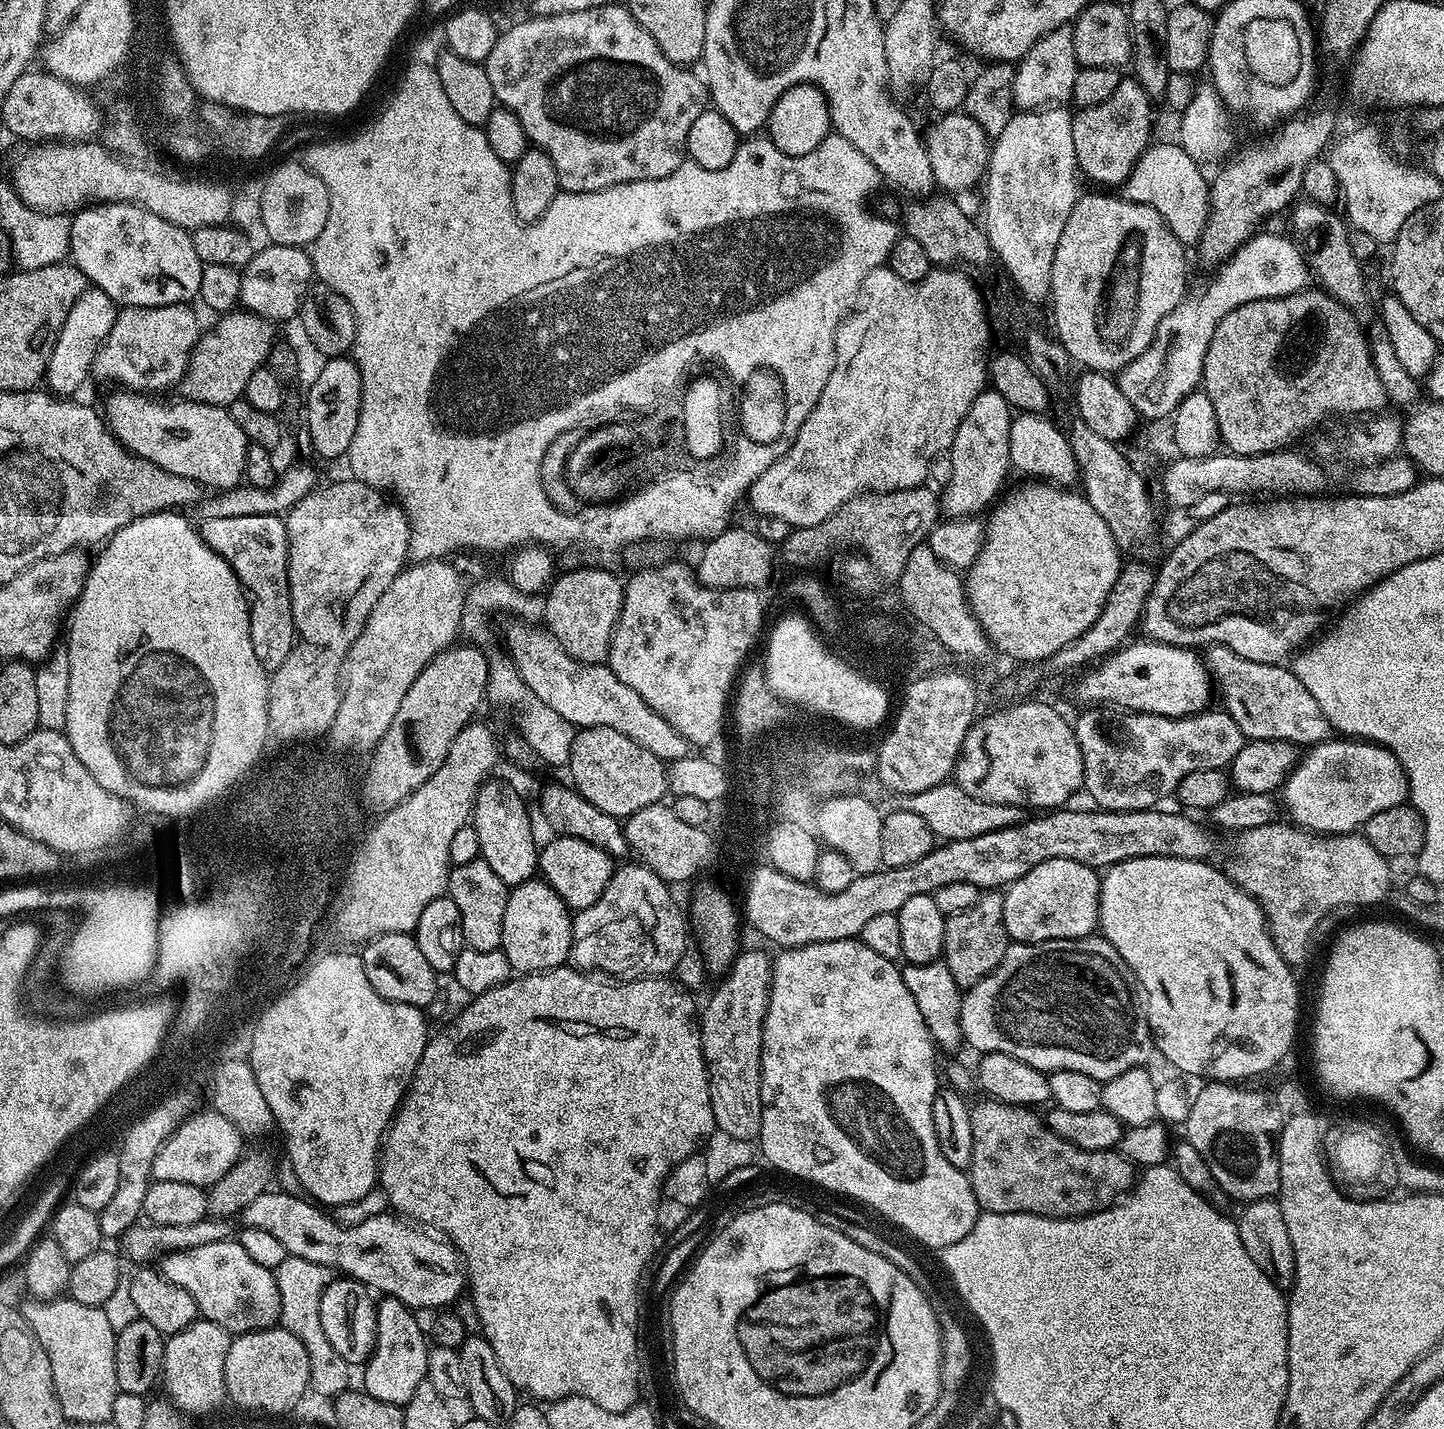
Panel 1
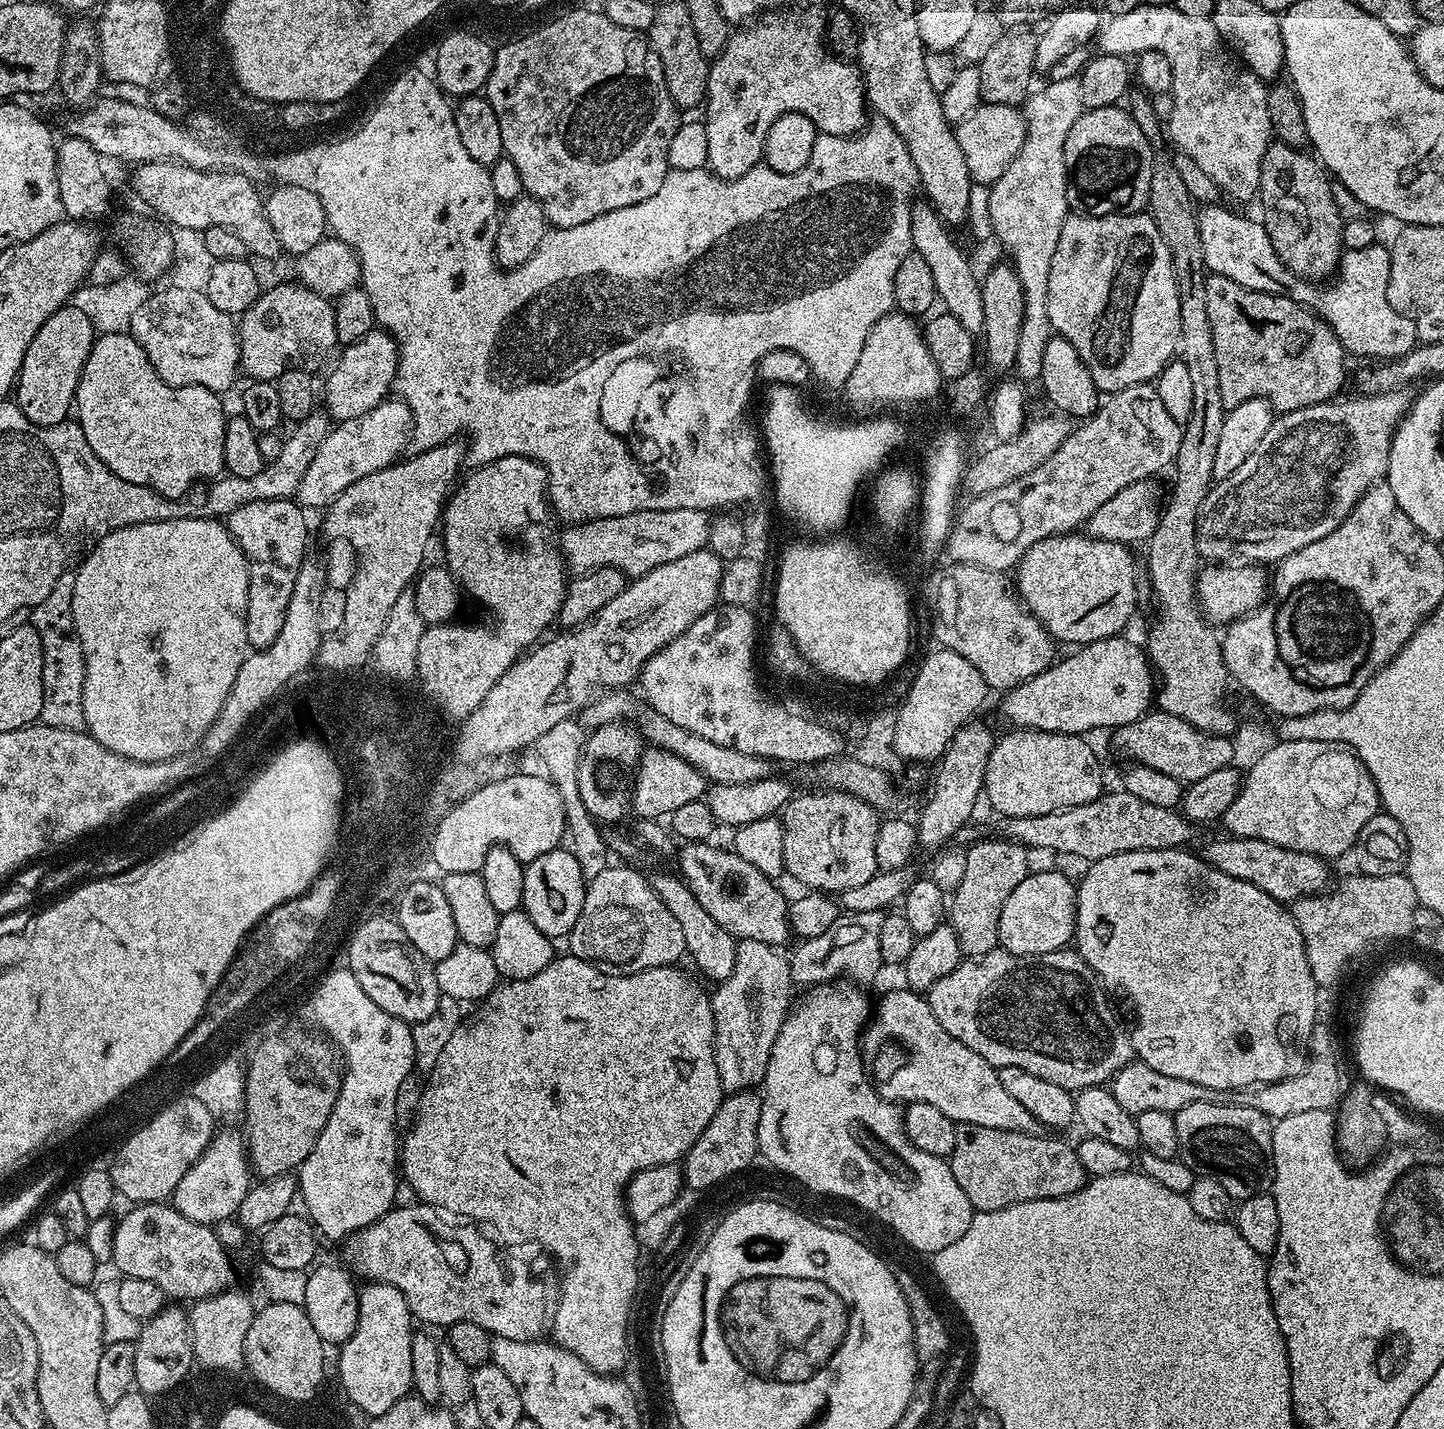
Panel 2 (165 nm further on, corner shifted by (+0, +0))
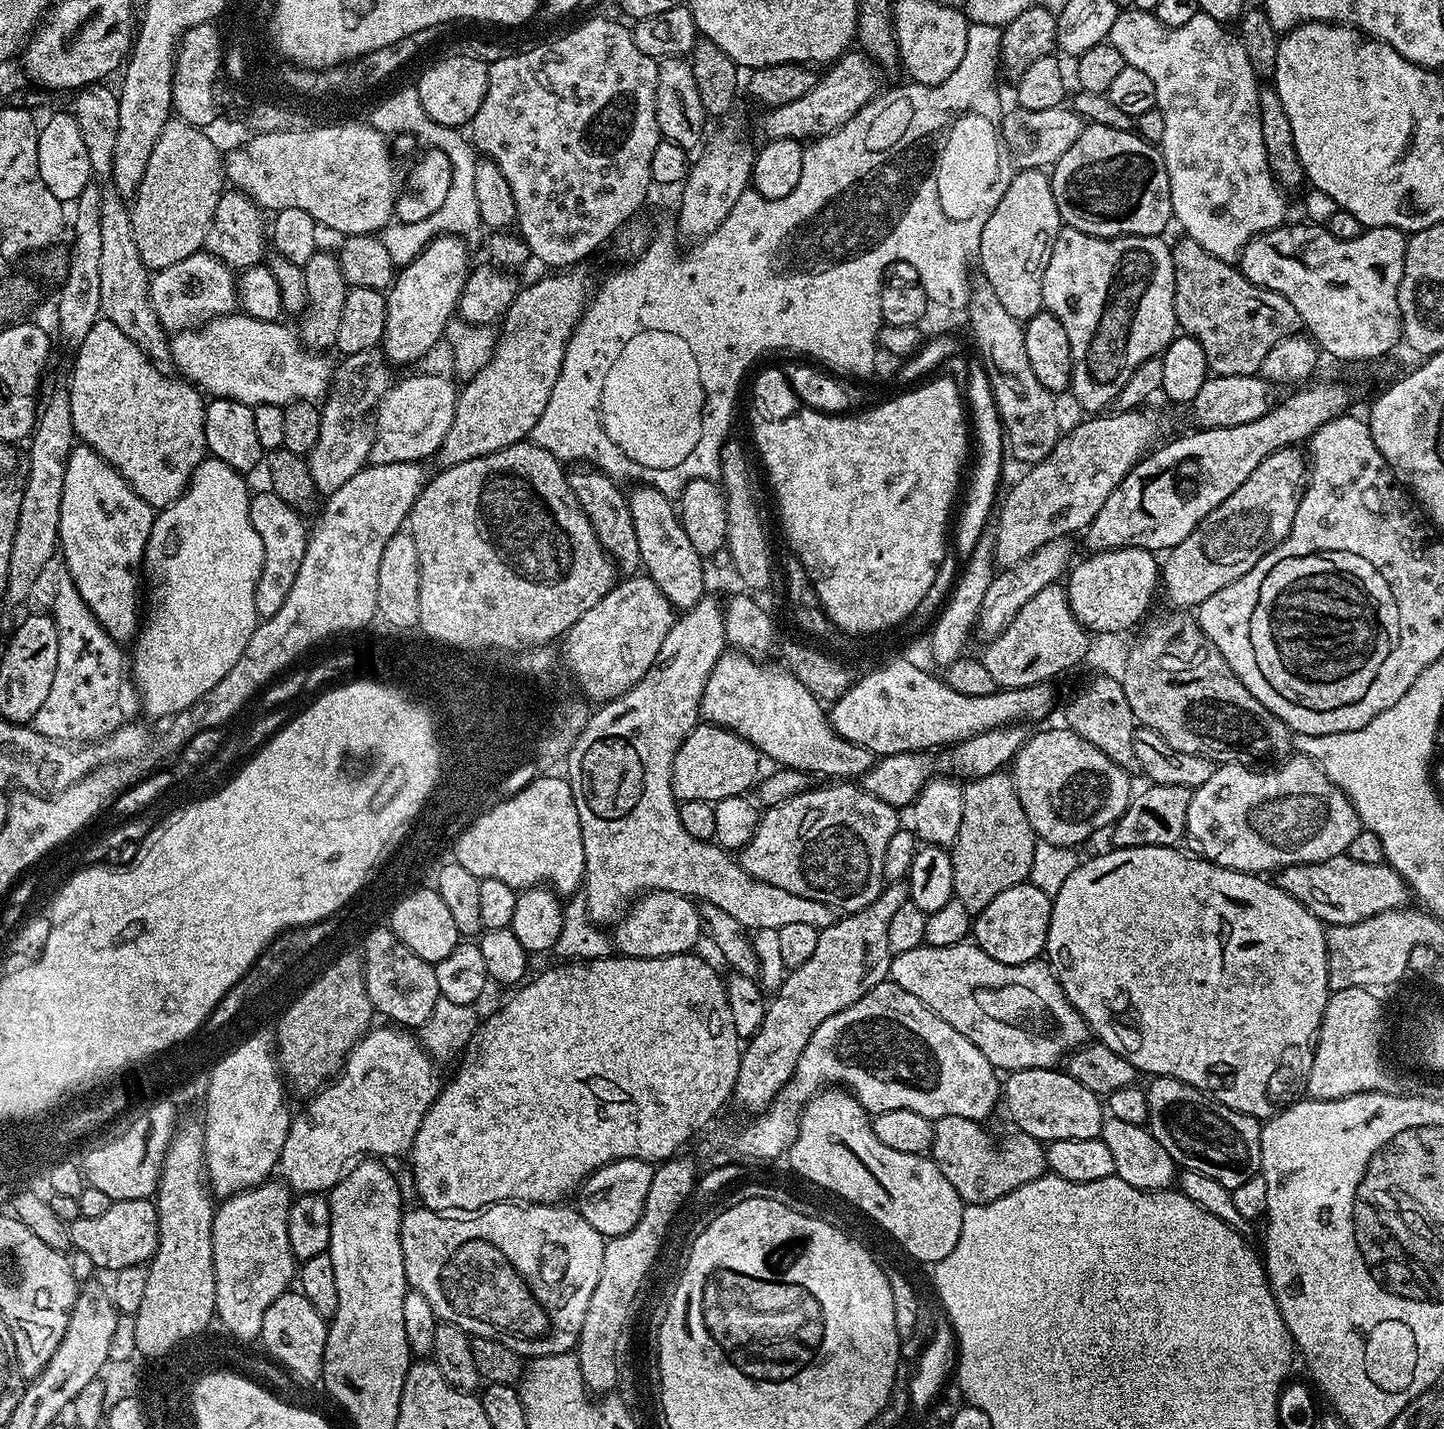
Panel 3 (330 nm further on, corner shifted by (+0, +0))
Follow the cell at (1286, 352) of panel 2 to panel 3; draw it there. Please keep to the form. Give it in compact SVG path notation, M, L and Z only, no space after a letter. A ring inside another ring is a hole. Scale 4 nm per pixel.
M1181 235L1177 244L1171 245L1172 261L1176 267L1176 285L1174 286L1174 314L1179 331L1186 336L1193 336L1206 353L1206 362L1209 369L1218 376L1255 376L1262 366L1262 358L1272 349L1278 341L1297 331L1300 319L1274 290L1266 290L1244 277L1239 267L1233 266L1229 261L1218 258L1189 236Z

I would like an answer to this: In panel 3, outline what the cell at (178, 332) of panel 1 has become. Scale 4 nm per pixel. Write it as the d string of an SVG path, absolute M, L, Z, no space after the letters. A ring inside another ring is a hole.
M229 314L227 316L213 316L207 322L201 323L199 326L193 326L184 329L183 332L177 332L171 337L170 345L172 347L172 357L176 363L176 372L179 373L185 381L191 382L197 389L203 390L209 397L212 398L230 398L237 400L243 404L291 404L293 400L310 400L320 402L327 397L332 383L332 374L334 371L333 361L328 361L327 355L321 354L316 350L309 350L300 342L299 335L295 331L292 332L284 325L284 322L275 320L259 320L253 316L245 316L243 314Z

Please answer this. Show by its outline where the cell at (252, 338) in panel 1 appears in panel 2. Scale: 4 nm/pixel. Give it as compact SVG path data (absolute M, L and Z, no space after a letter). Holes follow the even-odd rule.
M293 282L293 284L276 284L273 288L265 287L261 291L260 297L252 304L251 308L247 308L245 312L239 317L238 320L238 335L240 338L240 366L243 375L248 375L248 378L252 380L271 380L275 382L283 372L289 368L303 368L305 370L315 369L315 364L320 364L328 356L328 351L332 347L337 347L338 341L336 339L336 327L334 326L334 304L331 299L327 296L319 296L314 294L314 290L304 287L303 284L299 282Z

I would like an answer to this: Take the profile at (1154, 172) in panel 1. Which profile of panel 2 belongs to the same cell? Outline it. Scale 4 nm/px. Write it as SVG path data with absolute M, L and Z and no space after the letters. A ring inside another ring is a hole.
M1219 203L1206 204L1198 212L1198 234L1202 234L1202 258L1205 269L1213 276L1225 276L1238 286L1246 286L1255 292L1269 292L1275 296L1285 296L1294 302L1312 309L1320 315L1326 323L1334 330L1334 334L1342 342L1345 353L1356 356L1377 356L1375 359L1380 362L1396 360L1399 356L1405 356L1411 348L1415 348L1416 327L1410 318L1398 314L1394 306L1390 306L1390 298L1386 298L1386 286L1390 282L1390 262L1392 253L1383 243L1377 242L1366 246L1366 250L1347 250L1340 258L1338 269L1334 273L1334 281L1325 283L1324 289L1320 289L1319 283L1296 276L1282 262L1282 258L1274 250L1270 242L1270 235L1264 229L1259 219L1251 220L1248 216L1239 216L1228 208L1222 208Z

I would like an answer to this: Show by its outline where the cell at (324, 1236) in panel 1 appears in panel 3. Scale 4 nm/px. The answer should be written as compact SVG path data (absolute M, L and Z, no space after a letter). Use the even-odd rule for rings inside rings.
M501 1202L491 1204L489 1208L477 1211L475 1214L441 1214L423 1206L416 1206L413 1212L405 1211L400 1223L400 1241L409 1289L426 1294L426 1300L433 1307L437 1321L462 1326L462 1330L466 1330L471 1337L494 1338L502 1342L502 1346L510 1346L510 1350L519 1352L521 1357L535 1358L573 1351L580 1339L582 1321L588 1317L595 1287L598 1286L598 1274L602 1270L602 1254L606 1237L598 1230L594 1230L594 1226L590 1226L590 1222L586 1222L586 1218L582 1218L575 1207L564 1207L560 1204Z

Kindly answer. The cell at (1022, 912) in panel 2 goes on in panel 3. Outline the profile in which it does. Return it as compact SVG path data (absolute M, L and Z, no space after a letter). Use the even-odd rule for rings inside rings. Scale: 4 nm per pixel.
M1029 882L1015 884L1010 890L1002 890L986 910L975 913L970 936L990 958L1007 964L1025 964L1043 953L1051 913L1051 895Z

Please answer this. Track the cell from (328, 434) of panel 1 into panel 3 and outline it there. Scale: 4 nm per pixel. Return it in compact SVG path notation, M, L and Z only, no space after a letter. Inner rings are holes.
M435 236L409 264L397 271L392 287L386 292L386 328L382 341L384 359L389 365L412 364L420 360L436 343L441 343L449 320L457 315L462 286L470 271L468 248L458 236Z

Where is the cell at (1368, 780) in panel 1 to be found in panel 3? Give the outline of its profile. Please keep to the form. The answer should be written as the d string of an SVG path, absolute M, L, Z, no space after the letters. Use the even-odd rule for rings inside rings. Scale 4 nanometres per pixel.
M1292 754L1283 762L1277 763L1275 766L1269 768L1272 768L1269 772L1256 772L1260 770L1247 764L1221 764L1212 771L1209 780L1202 782L1202 786L1195 788L1188 803L1186 832L1189 837L1193 836L1193 838L1196 839L1196 844L1200 847L1200 849L1198 849L1199 855L1203 857L1203 859L1210 860L1213 864L1217 864L1223 868L1253 874L1272 874L1286 866L1326 862L1326 858L1345 855L1350 846L1350 842L1354 842L1354 838L1362 830L1358 814L1354 810L1352 803L1348 801L1348 795L1346 795L1337 784L1330 782L1330 778L1326 778L1326 774L1309 756Z

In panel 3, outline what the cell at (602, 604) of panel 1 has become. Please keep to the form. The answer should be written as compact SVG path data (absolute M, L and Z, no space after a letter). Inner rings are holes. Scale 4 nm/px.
M576 466L568 472L568 485L574 490L574 498L582 506L584 513L594 526L594 534L604 551L612 557L617 569L624 574L632 574L641 567L638 537L635 534L631 511L628 509L628 496L620 493L621 485L591 466Z

